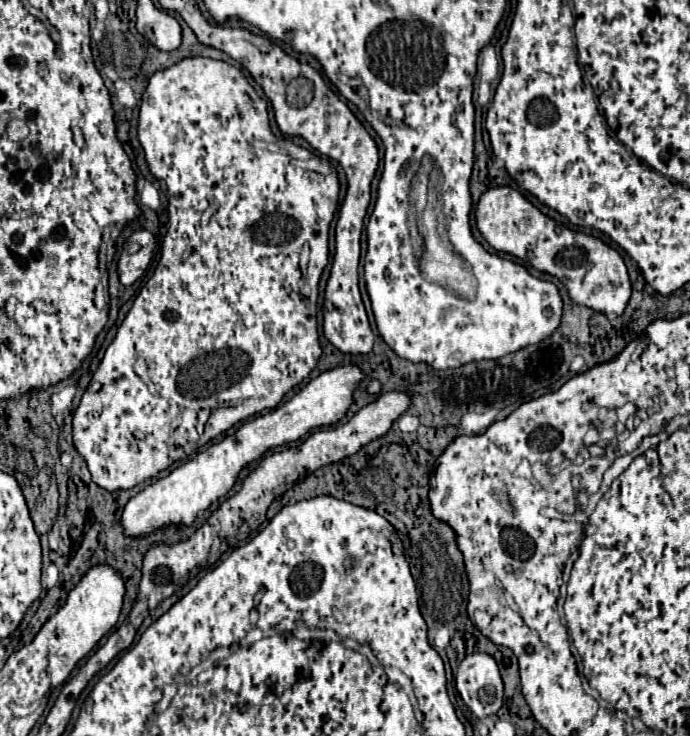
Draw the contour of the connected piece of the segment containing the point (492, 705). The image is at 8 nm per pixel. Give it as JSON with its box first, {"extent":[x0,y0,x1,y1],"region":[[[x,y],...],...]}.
{"extent":[455,653,503,717],"region":[[[487,653],[467,655],[455,675],[463,703],[477,717],[493,715],[503,705],[503,681],[495,659]]]}

